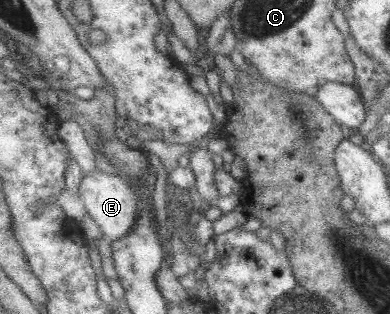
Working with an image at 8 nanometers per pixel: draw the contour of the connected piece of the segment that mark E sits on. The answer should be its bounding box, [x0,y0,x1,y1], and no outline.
[79,166,139,242]

